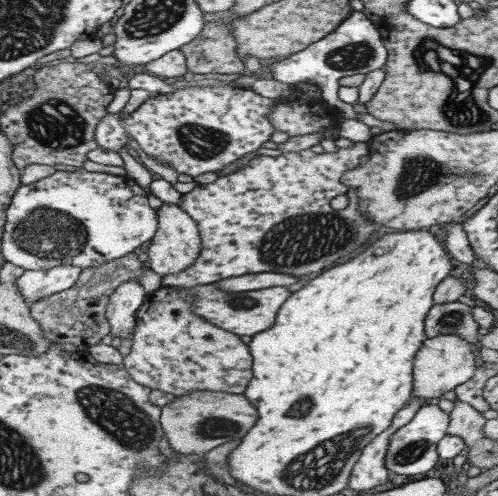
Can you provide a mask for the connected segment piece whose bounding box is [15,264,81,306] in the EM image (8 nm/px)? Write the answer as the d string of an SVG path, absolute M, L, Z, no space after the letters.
M59 264L47 270L24 270L15 279L15 288L28 306L35 300L67 290L77 280L81 268Z

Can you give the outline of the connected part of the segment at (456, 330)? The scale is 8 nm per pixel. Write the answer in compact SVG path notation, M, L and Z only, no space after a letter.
M463 299L445 304L432 304L425 316L426 339L442 335L457 336L466 340L477 355L482 345L477 334L478 324L471 315L471 307L472 304Z

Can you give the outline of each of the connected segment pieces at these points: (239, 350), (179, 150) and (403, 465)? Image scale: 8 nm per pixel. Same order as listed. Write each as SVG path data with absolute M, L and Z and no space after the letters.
M160 286L146 294L134 312L135 326L131 352L122 361L125 371L136 384L150 390L173 394L174 397L195 391L242 394L252 376L252 357L248 352L248 346L241 342L239 335L216 328L201 316L196 316L191 311L193 300L195 297L183 288Z
M225 85L181 88L172 93L153 94L124 120L118 120L117 113L107 114L95 125L94 139L97 146L117 151L123 145L129 146L132 138L157 164L194 177L217 172L267 142L275 132L268 116L271 108L272 99L250 88Z
M436 404L421 406L413 418L405 425L395 430L389 437L384 455L383 467L388 472L395 472L403 476L422 476L424 472L432 471L438 460L436 454L437 443L446 435L448 414Z

